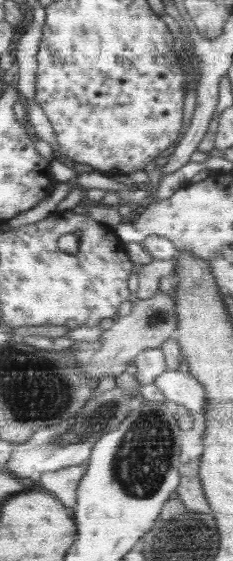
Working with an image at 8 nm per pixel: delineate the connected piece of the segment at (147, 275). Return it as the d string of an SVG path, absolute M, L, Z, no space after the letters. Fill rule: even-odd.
M176 257L167 260L153 259L150 263L144 264L139 270L139 289L136 292L139 300L147 300L160 291L161 278L171 276L174 272Z

